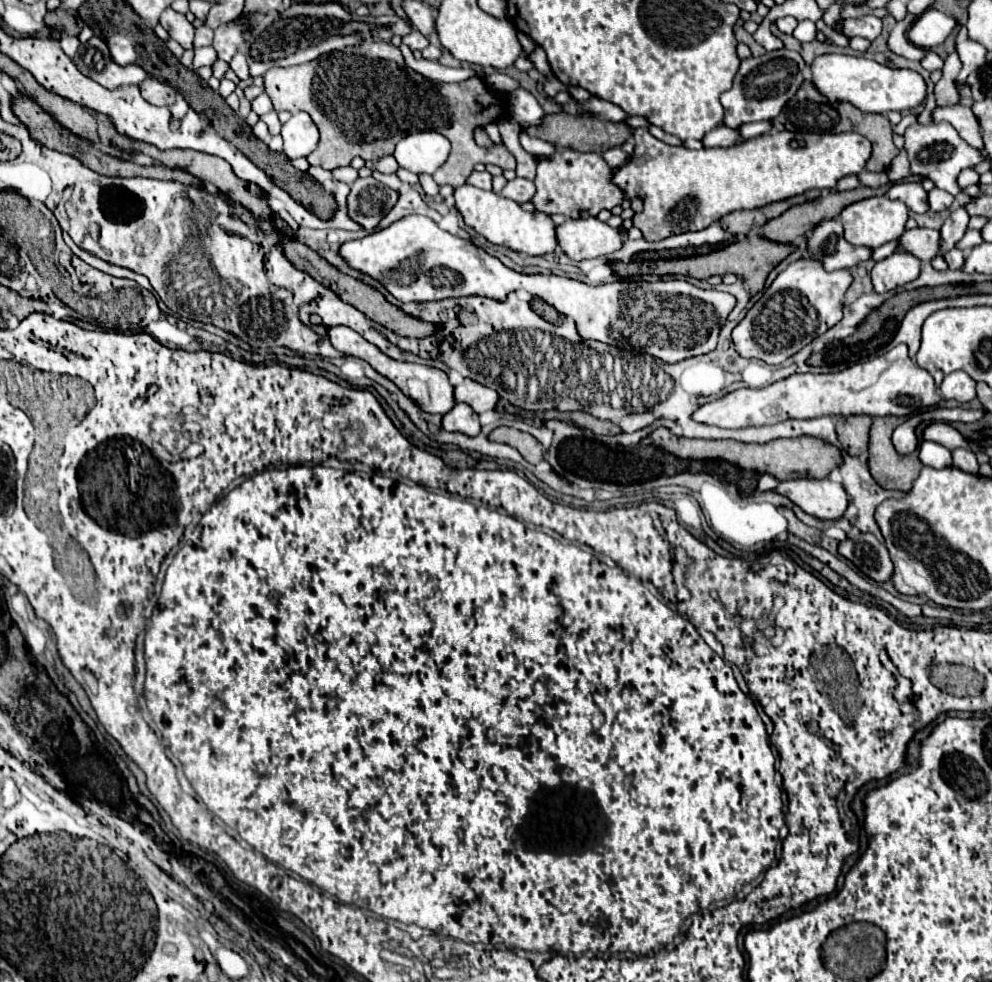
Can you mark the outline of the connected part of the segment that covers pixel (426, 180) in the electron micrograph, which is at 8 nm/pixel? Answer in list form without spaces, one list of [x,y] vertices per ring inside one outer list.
[[[419,174],[419,182],[427,195],[436,195],[439,192],[439,185],[429,174]]]

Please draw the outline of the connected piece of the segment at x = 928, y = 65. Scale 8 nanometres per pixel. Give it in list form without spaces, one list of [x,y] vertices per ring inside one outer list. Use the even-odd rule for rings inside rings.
[[[928,49],[928,51],[926,51],[926,55],[924,55],[924,59],[920,61],[920,65],[922,65],[926,71],[942,71],[944,61]]]

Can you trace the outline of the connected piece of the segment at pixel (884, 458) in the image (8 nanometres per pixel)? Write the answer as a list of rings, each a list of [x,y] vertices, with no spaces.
[[[904,417],[874,419],[868,443],[868,467],[874,481],[882,489],[908,493],[914,483],[914,477],[918,477],[918,469],[922,469],[922,461],[918,459],[918,451],[910,455],[898,455],[892,447],[890,435],[902,421]]]

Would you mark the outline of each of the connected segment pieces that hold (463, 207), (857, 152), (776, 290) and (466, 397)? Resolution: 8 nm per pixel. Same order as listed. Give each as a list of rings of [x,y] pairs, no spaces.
[[[468,183],[454,189],[454,201],[456,209],[464,217],[464,223],[494,245],[502,245],[524,255],[546,255],[558,247],[558,243],[554,241],[554,223],[548,215],[542,215],[538,211],[528,213],[516,201],[510,201],[492,191],[472,187]]]
[[[634,129],[634,153],[626,165],[612,173],[612,183],[618,185],[624,193],[624,199],[632,201],[640,197],[644,201],[644,211],[634,215],[634,227],[642,231],[646,241],[660,241],[674,233],[698,231],[706,225],[718,221],[726,213],[738,209],[756,209],[774,201],[782,201],[794,195],[800,195],[808,189],[832,189],[838,179],[846,175],[858,175],[872,151],[872,145],[866,137],[858,133],[790,133],[790,131],[770,131],[760,137],[736,143],[732,147],[714,147],[714,149],[686,149],[668,145],[648,133],[648,129]]]
[[[810,259],[790,263],[734,327],[732,341],[736,351],[742,357],[762,359],[764,363],[778,365],[786,361],[842,319],[842,299],[850,283],[852,277],[846,269],[828,273],[818,261]]]
[[[464,379],[464,383],[454,387],[454,399],[456,403],[470,405],[476,413],[482,413],[482,411],[494,409],[498,401],[498,393],[494,393],[494,389],[488,389],[472,379]]]

